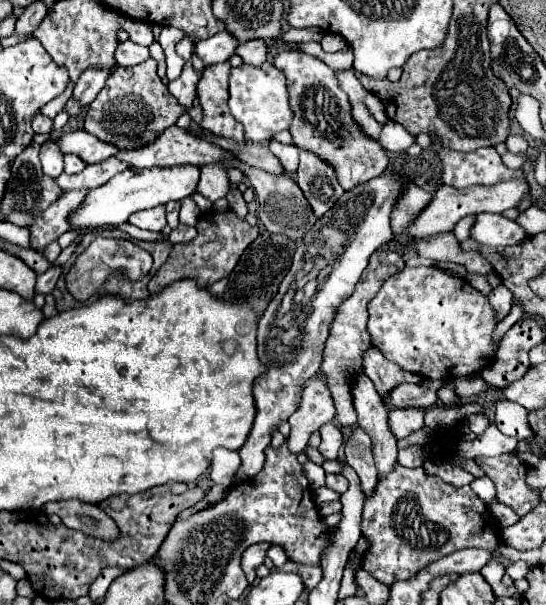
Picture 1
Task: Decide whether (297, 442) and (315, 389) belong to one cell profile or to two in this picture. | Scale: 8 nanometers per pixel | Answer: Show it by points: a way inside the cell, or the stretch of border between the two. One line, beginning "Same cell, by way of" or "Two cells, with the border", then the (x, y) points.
Same cell, by way of (302, 415)

